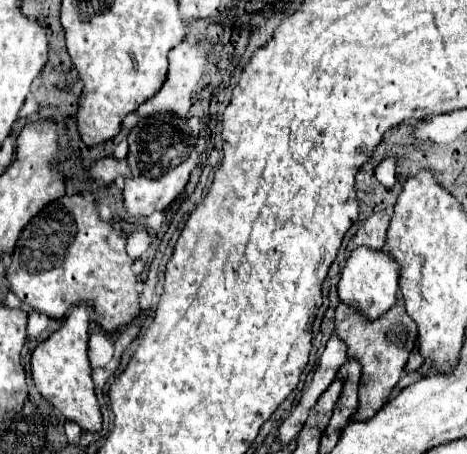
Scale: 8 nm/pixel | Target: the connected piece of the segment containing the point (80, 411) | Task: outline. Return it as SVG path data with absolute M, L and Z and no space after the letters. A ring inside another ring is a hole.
M77 305L69 311L63 327L55 331L49 339L37 345L31 357L31 379L41 393L67 421L77 423L83 431L101 431L101 409L93 391L91 367L87 359L87 339L89 339L89 309L87 305Z

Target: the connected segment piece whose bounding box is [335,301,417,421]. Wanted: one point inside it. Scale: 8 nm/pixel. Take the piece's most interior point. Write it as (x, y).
(381, 347)

